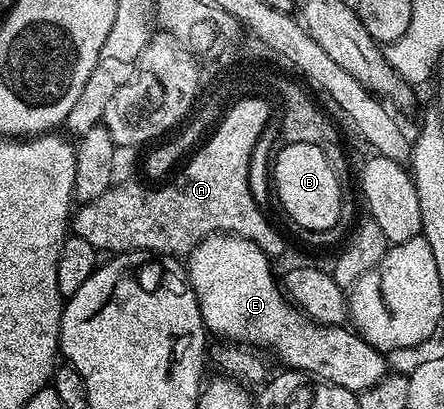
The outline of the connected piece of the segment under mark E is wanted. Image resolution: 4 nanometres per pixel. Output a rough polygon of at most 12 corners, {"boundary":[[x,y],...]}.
{"boundary":[[206,235],[185,259],[212,336],[356,393],[386,358],[316,323],[252,239]]}

